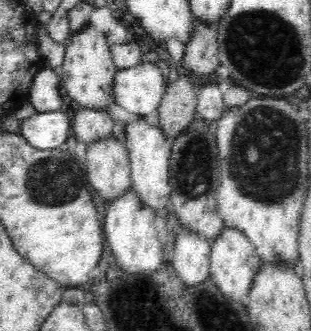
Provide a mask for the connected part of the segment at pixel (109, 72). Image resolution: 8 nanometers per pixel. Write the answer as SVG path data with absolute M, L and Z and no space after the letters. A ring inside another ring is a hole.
M88 21L78 31L71 31L66 40L67 43L63 44L64 59L60 65L61 82L65 91L81 108L97 111L104 109L108 112L108 105L112 105L112 86L117 67L113 62L106 36Z

